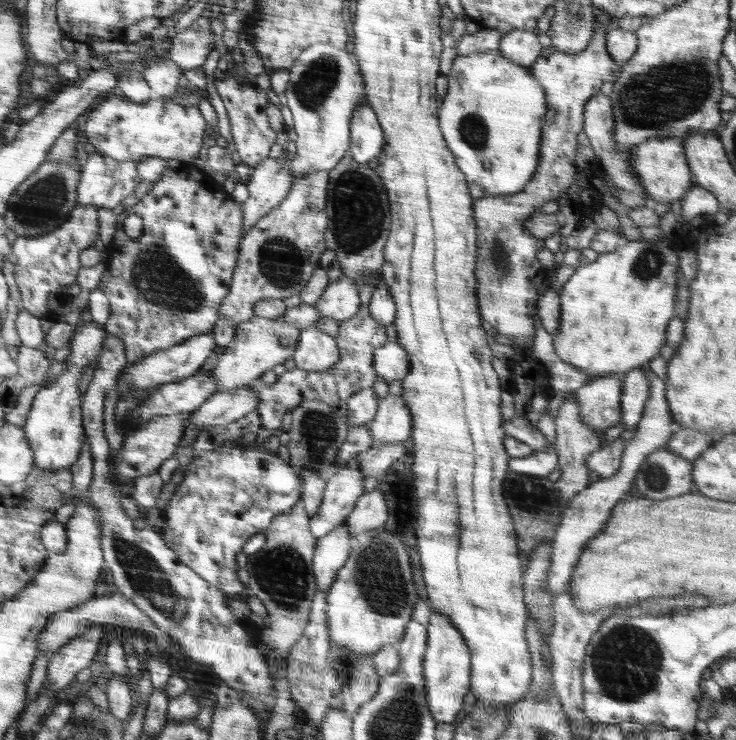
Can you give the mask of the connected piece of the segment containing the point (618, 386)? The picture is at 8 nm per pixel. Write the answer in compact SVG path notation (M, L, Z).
M617 372L600 375L574 391L584 425L606 431L620 423L623 376Z

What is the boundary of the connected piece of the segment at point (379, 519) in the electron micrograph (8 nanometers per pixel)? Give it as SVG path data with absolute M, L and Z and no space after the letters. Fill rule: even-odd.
M374 489L364 493L356 501L355 508L347 517L346 524L350 535L356 536L368 530L379 529L388 520L388 506L382 490Z

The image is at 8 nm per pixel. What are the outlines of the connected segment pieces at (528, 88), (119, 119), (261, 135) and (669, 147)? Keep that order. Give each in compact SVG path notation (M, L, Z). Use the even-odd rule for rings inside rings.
M498 49L457 55L447 77L448 92L439 109L439 127L448 148L454 153L456 165L464 173L472 200L522 191L538 166L542 116L548 110L544 87L530 67L518 65L504 57Z
M118 92L106 94L105 98L102 98L97 104L98 108L90 109L90 116L84 124L83 133L100 155L110 156L117 161L134 159L136 162L148 156L160 156L174 163L193 163L194 160L198 160L203 155L205 145L202 141L208 125L196 106L180 106L180 104L174 104L169 97L159 98L156 96L146 100L143 104L135 104Z
M233 76L222 77L216 80L215 85L228 111L237 160L253 168L264 158L268 158L270 148L276 142L277 134L270 127L265 112L266 106L270 103L268 95L256 84L239 82Z
M658 137L636 145L628 163L642 183L651 206L655 203L670 205L674 200L681 200L693 186L693 176L684 153L684 137Z

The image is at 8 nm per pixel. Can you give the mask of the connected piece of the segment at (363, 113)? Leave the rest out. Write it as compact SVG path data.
M367 98L354 110L350 120L350 156L360 164L368 163L372 158L379 158L384 148L384 135L375 113L367 104Z

